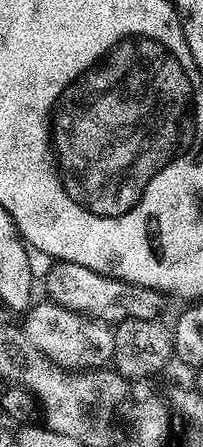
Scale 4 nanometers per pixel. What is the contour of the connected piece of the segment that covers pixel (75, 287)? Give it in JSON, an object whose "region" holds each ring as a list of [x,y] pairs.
{"region":[[[61,260],[51,265],[48,272],[48,296],[53,305],[60,305],[74,312],[82,312],[105,322],[119,322],[130,318],[163,317],[165,293],[157,288],[147,288],[119,280],[106,274],[98,274],[86,266]]]}

